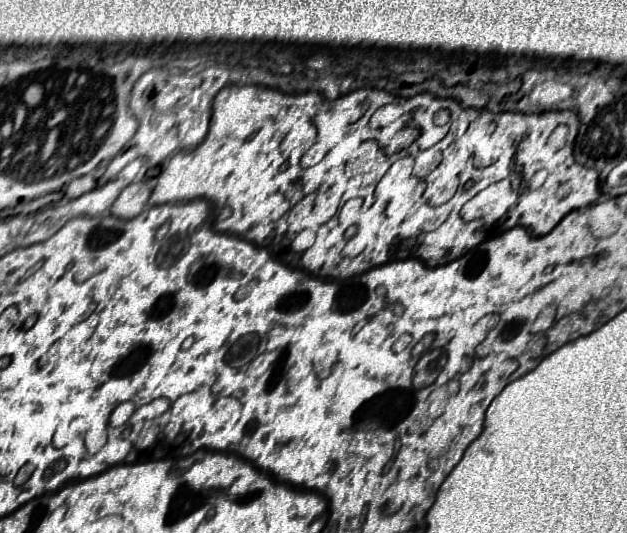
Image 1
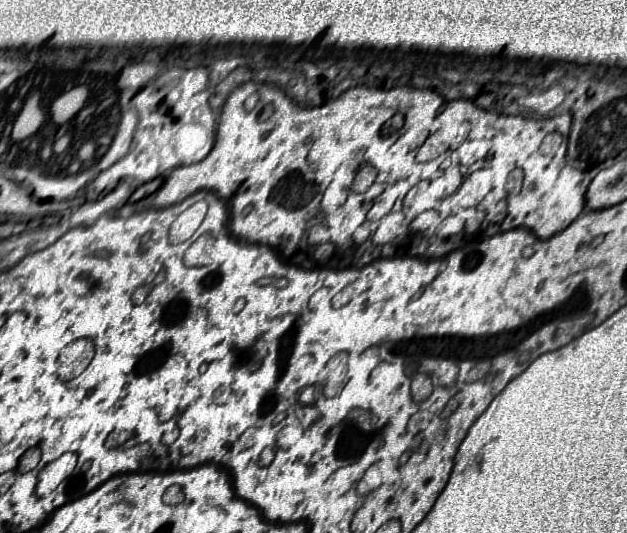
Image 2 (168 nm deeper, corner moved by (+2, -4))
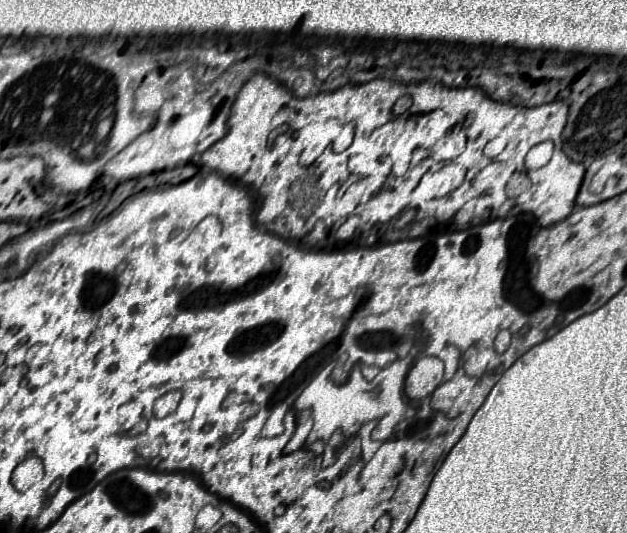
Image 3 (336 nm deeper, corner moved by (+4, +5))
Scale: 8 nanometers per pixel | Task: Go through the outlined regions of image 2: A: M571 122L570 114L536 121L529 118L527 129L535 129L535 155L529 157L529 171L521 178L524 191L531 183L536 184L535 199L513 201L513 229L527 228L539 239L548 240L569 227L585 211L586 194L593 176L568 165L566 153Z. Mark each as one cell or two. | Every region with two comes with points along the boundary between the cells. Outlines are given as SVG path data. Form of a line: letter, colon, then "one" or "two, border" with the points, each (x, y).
A: one

